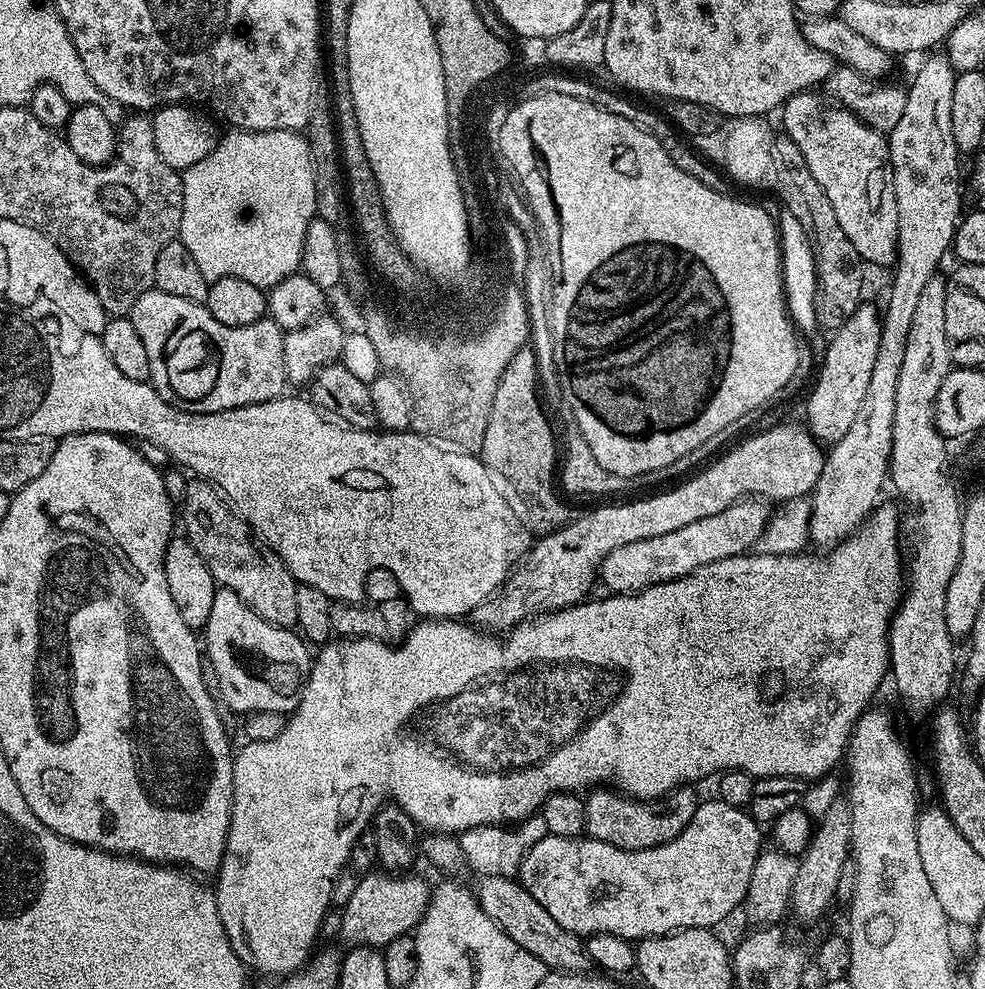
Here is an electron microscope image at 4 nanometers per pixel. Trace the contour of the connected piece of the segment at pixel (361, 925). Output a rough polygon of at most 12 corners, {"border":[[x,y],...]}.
{"border":[[361,875],[342,910],[348,946],[383,949],[428,909],[420,876]]}

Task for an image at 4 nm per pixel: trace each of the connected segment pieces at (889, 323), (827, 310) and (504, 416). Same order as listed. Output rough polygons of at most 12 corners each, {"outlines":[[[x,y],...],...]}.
{"outlines":[[[929,55],[887,133],[896,277],[854,423],[810,493],[827,550],[892,467],[898,373],[960,222],[957,72]],[[773,139],[816,255],[814,314],[835,330],[858,310],[864,268],[802,150]],[[522,348],[496,384],[478,455],[529,533],[568,523],[558,436]]]}

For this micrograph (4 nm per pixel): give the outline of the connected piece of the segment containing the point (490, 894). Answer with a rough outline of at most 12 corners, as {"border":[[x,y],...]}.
{"border":[[480,876],[480,908],[549,970],[587,973],[585,941],[510,876]]}

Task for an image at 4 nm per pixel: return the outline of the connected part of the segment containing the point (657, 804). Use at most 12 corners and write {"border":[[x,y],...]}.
{"border":[[697,789],[633,800],[587,793],[585,833],[622,850],[670,842],[694,818]]}

